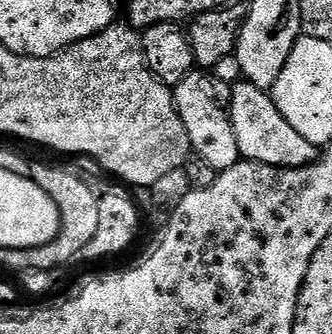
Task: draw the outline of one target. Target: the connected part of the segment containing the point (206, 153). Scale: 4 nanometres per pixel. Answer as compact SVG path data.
M192 72L181 80L181 84L173 87L175 95L175 107L181 116L181 124L185 124L185 132L189 132L191 149L198 157L205 160L205 164L213 164L216 172L222 172L233 168L241 160L237 148L237 136L233 136L233 124L231 123L231 86L228 83L217 80L211 72Z

